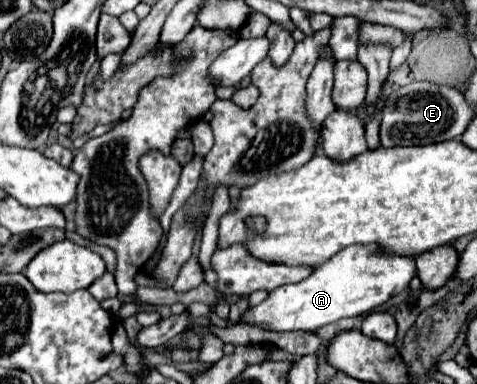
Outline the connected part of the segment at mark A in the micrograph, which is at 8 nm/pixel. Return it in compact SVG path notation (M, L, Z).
M345 247L337 255L333 255L327 263L319 265L313 269L313 273L293 285L283 285L273 289L265 301L261 301L255 307L245 309L241 315L241 323L257 325L267 331L313 331L319 329L327 323L335 323L343 317L357 317L361 313L369 313L375 307L383 305L389 297L401 293L405 287L409 287L409 281L417 273L415 261L411 257L401 257L401 255L383 255L379 253L379 247Z

